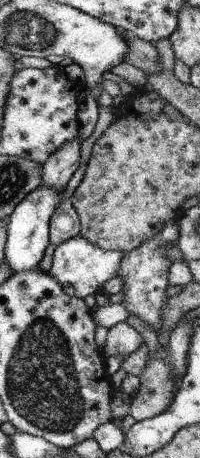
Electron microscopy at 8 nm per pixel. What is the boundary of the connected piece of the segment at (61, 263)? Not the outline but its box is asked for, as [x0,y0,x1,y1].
[49,235,123,299]

